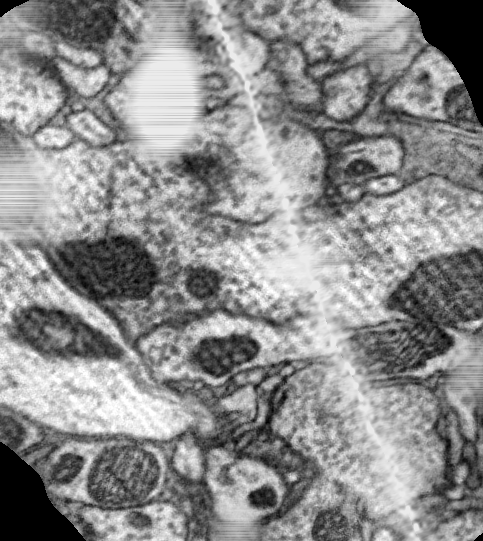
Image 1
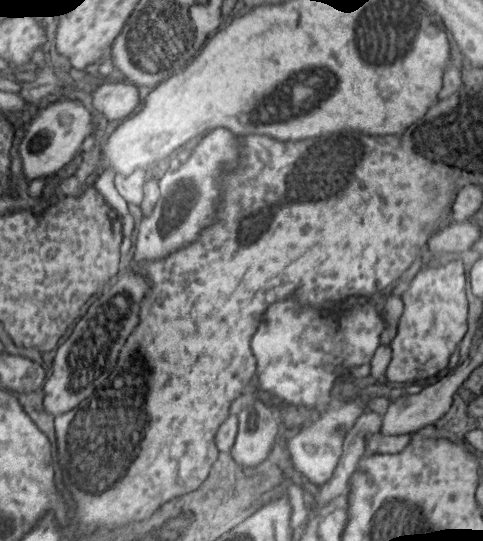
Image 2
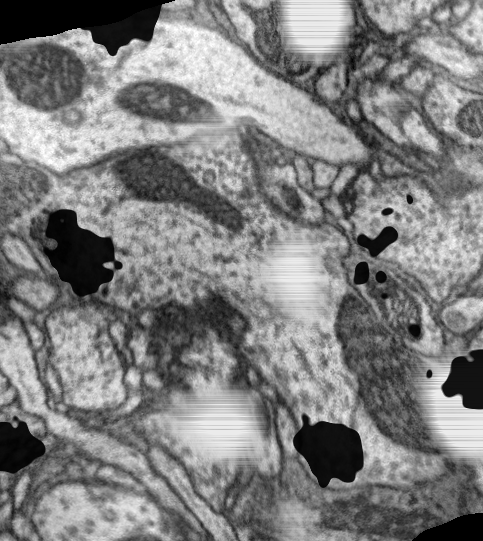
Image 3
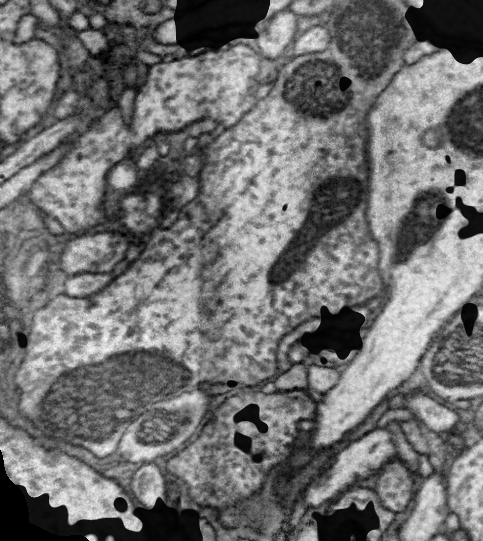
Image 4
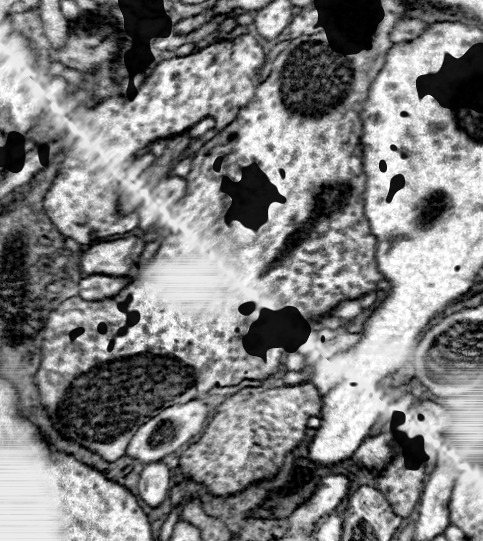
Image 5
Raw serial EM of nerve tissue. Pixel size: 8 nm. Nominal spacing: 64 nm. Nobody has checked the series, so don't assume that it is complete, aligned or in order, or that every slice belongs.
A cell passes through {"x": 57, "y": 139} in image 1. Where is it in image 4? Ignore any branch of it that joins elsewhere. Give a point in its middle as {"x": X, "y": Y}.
{"x": 316, "y": 40}

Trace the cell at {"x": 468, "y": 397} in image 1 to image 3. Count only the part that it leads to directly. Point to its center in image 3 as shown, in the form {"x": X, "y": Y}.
{"x": 464, "y": 315}

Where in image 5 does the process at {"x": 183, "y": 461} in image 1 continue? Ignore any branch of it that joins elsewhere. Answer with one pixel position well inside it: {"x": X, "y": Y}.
{"x": 437, "y": 421}

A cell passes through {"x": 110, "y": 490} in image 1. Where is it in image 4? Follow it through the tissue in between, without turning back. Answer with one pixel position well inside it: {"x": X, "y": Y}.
{"x": 472, "y": 355}

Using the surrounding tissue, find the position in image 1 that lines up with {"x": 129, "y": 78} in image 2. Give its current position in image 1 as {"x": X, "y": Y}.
{"x": 169, "y": 472}

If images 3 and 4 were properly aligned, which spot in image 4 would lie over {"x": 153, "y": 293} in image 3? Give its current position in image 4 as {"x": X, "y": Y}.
{"x": 222, "y": 171}

